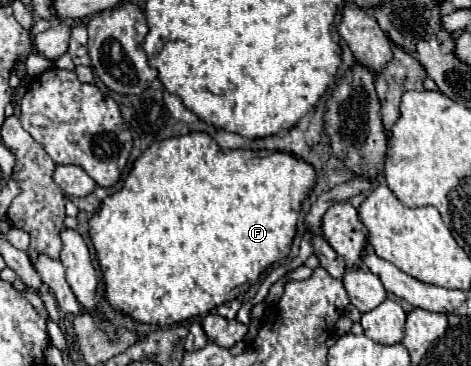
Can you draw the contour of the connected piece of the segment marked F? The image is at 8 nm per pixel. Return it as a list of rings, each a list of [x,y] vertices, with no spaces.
[[[198,131],[182,135],[182,137],[172,137],[172,139],[166,139],[160,143],[152,143],[150,149],[146,149],[144,155],[136,159],[132,171],[128,173],[128,177],[124,181],[124,187],[118,193],[106,197],[102,201],[98,213],[94,213],[94,217],[88,221],[90,239],[92,239],[96,255],[98,255],[98,263],[100,263],[102,275],[104,275],[104,283],[106,283],[106,297],[108,297],[110,305],[140,323],[154,323],[160,327],[168,327],[168,325],[186,321],[190,317],[204,317],[212,309],[222,305],[224,301],[232,301],[238,295],[244,295],[250,289],[250,285],[260,279],[264,269],[268,269],[276,261],[288,257],[292,239],[296,235],[296,223],[298,223],[298,213],[300,213],[302,201],[310,197],[314,183],[316,183],[314,167],[310,163],[304,163],[304,159],[298,159],[296,155],[282,153],[282,151],[258,155],[258,153],[246,151],[246,149],[236,149],[236,151],[220,149],[218,143],[208,133],[198,133]]]

